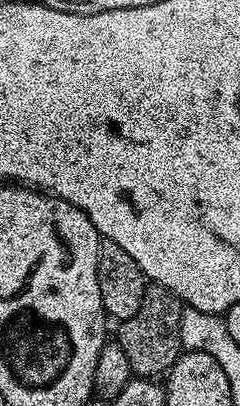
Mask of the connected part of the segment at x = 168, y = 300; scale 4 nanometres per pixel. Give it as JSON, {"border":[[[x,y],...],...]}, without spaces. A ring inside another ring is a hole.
{"border":[[[156,285],[146,286],[143,293],[143,305],[139,305],[139,313],[135,317],[124,320],[115,335],[116,342],[121,344],[123,353],[127,353],[127,361],[131,361],[134,376],[143,379],[161,377],[168,372],[182,354],[183,348],[179,337],[179,317],[183,310],[180,299],[171,292]]]}

